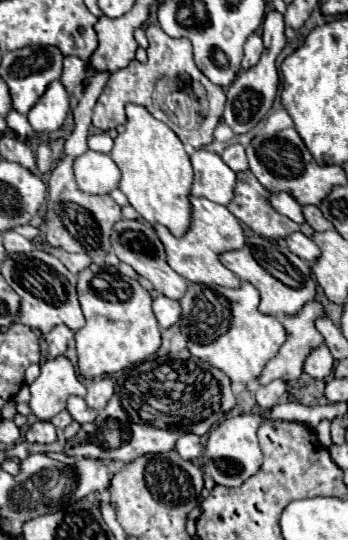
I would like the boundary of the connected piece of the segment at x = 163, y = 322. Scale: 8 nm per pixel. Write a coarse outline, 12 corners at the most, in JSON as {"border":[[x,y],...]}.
{"border":[[164,295],[154,299],[154,317],[162,329],[180,319],[180,303]]}

